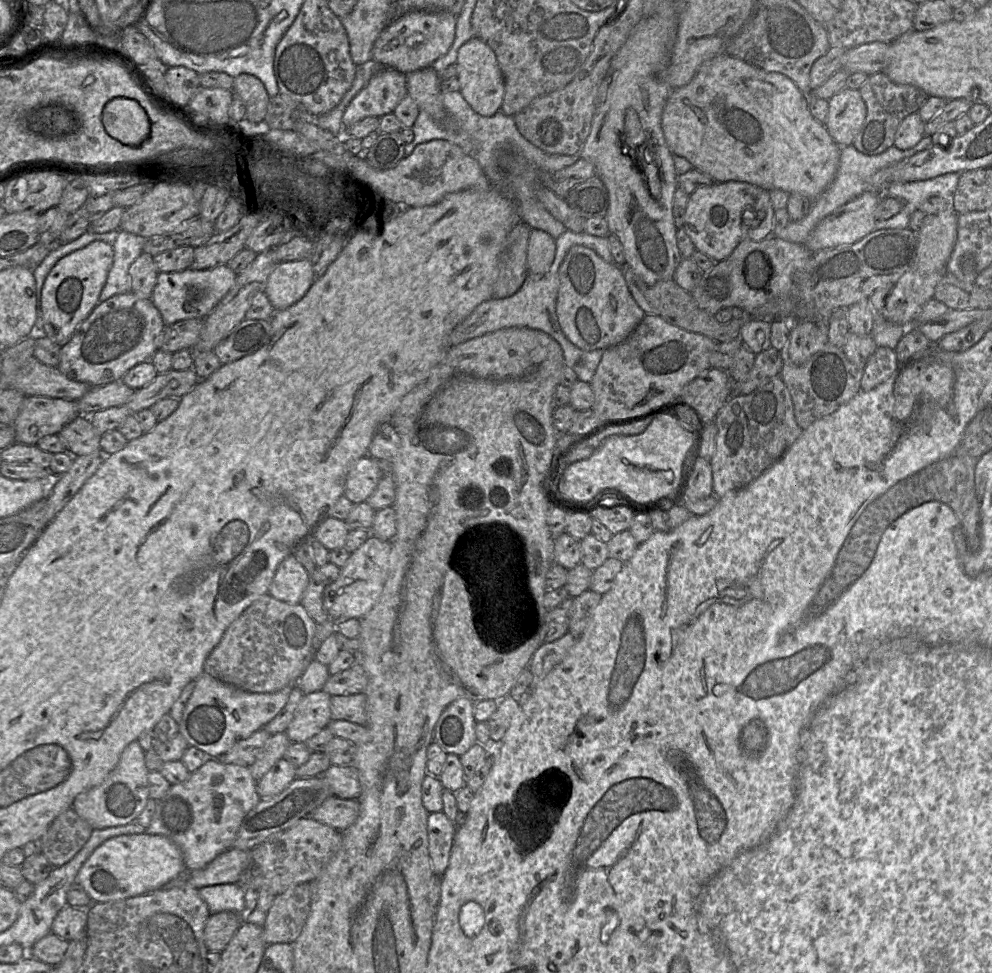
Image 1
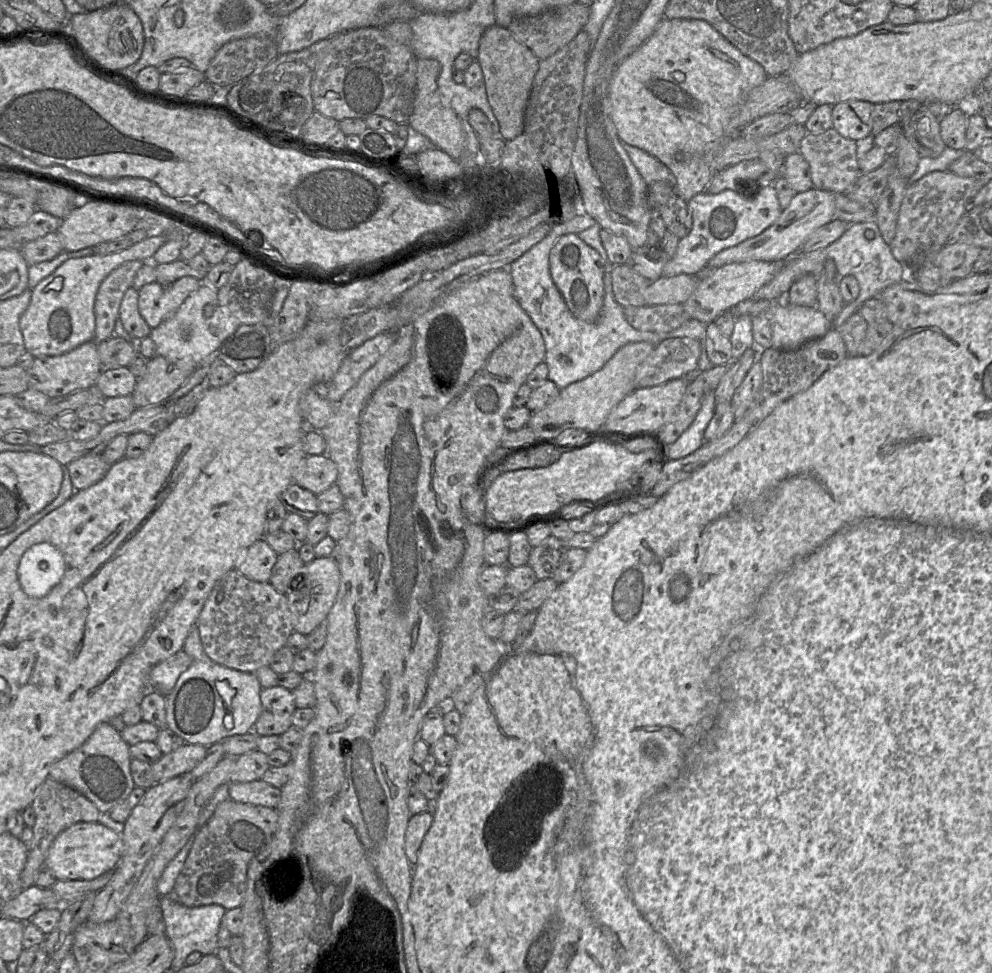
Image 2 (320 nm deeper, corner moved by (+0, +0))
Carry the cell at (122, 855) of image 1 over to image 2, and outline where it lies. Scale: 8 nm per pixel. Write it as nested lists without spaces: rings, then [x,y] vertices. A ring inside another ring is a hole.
[[[79,822],[62,831],[52,843],[45,865],[57,880],[93,880],[113,871],[122,855],[123,840],[98,822]]]

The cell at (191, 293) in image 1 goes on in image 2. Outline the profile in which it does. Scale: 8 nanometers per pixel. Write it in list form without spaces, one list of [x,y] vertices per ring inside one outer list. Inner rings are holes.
[[[183,277],[163,285],[152,282],[139,290],[138,308],[141,316],[153,329],[174,315],[185,299],[196,291],[202,283],[194,277]]]

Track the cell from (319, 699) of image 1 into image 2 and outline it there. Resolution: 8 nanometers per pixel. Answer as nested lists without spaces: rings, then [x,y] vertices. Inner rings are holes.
[[[279,685],[262,688],[262,712],[252,730],[258,736],[280,736],[293,725],[292,715],[297,709],[292,691]]]

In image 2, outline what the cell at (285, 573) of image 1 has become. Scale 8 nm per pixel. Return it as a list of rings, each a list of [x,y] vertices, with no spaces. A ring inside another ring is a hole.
[[[264,539],[257,540],[248,547],[236,570],[251,580],[269,582],[278,555]]]

